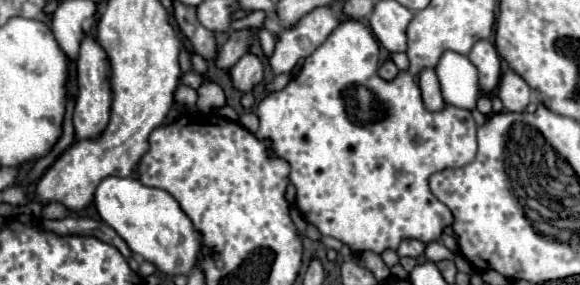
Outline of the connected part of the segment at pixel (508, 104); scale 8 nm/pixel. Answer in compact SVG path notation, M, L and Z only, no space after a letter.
M507 68L501 74L501 80L497 84L497 94L509 112L523 112L531 100L531 88L529 84L515 74L511 68Z

